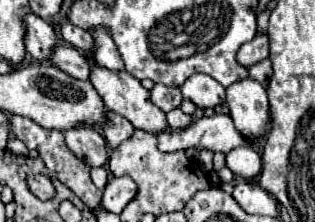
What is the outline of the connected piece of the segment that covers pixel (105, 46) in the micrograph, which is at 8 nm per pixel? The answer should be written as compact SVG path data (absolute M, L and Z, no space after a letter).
M97 26L91 30L93 38L95 38L95 60L99 66L111 70L111 72L119 72L119 70L125 70L125 64L115 48L115 42L113 38L109 36L107 28L105 26Z

